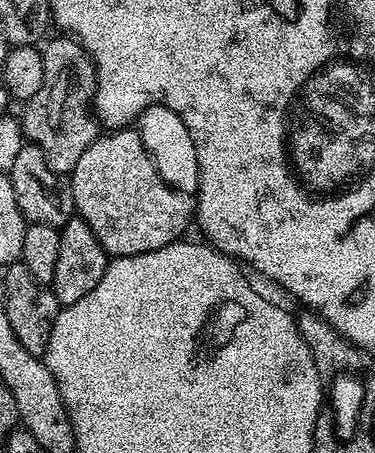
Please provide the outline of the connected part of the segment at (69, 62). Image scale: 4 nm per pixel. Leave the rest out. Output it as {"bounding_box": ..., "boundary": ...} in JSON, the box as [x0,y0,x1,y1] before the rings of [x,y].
{"bounding_box":[21,34,101,176],"boundary":[[[56,34],[56,39],[48,38],[42,44],[43,60],[45,61],[45,81],[33,97],[22,104],[23,115],[21,124],[24,140],[28,143],[35,143],[45,153],[45,161],[49,169],[55,172],[56,176],[70,176],[71,171],[81,161],[81,153],[89,149],[89,145],[101,134],[101,124],[93,114],[95,101],[95,62],[93,62],[82,45],[72,39],[70,34]]]}

